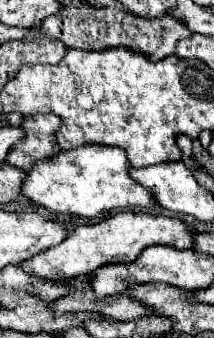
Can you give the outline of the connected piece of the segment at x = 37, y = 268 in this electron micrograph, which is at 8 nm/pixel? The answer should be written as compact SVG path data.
M119 212L97 224L77 226L59 246L49 248L21 262L21 268L27 274L35 274L51 282L59 282L65 278L81 278L105 264L133 262L147 246L153 246L153 244L193 248L193 236L195 236L195 230L179 218L155 216L155 214L145 214L145 212Z

